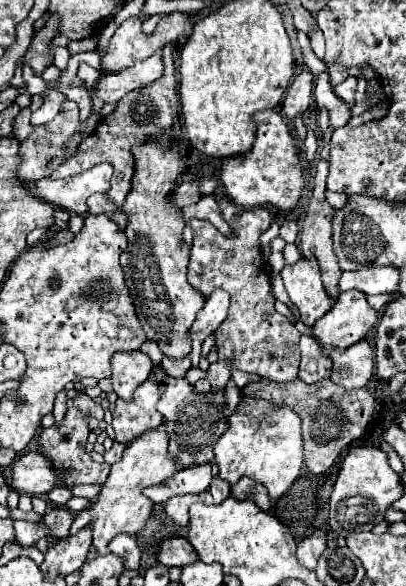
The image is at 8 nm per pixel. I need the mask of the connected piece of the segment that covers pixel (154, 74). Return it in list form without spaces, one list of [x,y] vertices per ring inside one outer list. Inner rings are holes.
[[[157,50],[155,56],[141,60],[141,62],[135,62],[133,68],[127,68],[119,74],[105,76],[97,86],[99,96],[107,104],[111,104],[111,102],[119,102],[119,98],[129,94],[131,90],[153,84],[163,74],[163,60],[161,58],[163,58],[163,52]]]

